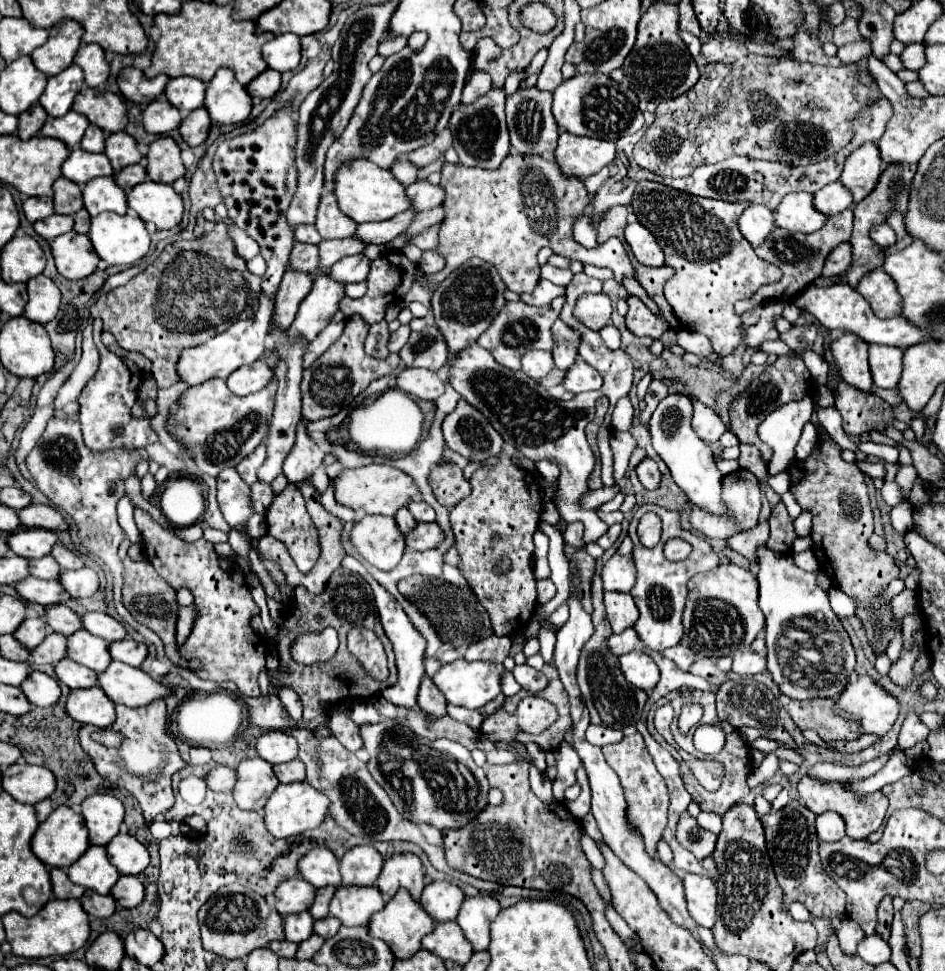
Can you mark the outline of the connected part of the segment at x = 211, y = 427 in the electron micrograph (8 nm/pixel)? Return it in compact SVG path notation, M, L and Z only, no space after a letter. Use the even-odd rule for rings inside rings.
M274 375L272 382L256 394L234 396L226 382L206 382L204 386L188 388L176 402L176 412L168 416L166 430L178 438L178 442L190 452L200 468L208 476L218 476L224 468L234 468L244 456L248 456L268 434L272 410L278 388Z

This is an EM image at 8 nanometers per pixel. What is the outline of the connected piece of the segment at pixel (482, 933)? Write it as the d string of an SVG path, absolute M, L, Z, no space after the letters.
M474 896L462 902L458 912L458 926L474 952L486 950L490 944L490 922L498 916L500 906L492 896Z

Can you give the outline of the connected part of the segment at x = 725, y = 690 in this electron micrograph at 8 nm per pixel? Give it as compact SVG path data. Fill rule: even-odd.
M754 678L726 680L716 692L716 710L718 710L718 720L732 724L736 730L750 726L750 728L756 728L764 738L772 738L776 742L786 744L788 748L796 748L792 736L782 728L776 696L772 694L772 690L766 684L756 682Z

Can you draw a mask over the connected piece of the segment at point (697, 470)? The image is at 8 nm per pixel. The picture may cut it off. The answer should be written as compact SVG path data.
M682 392L668 394L658 404L658 408L650 420L650 434L652 434L654 450L666 462L666 466L672 472L674 482L688 496L688 502L692 506L698 506L710 514L716 514L716 516L730 518L730 510L722 500L722 474L716 468L714 452L706 442L702 442L696 436L696 432L690 426L690 420L692 420L692 398Z

